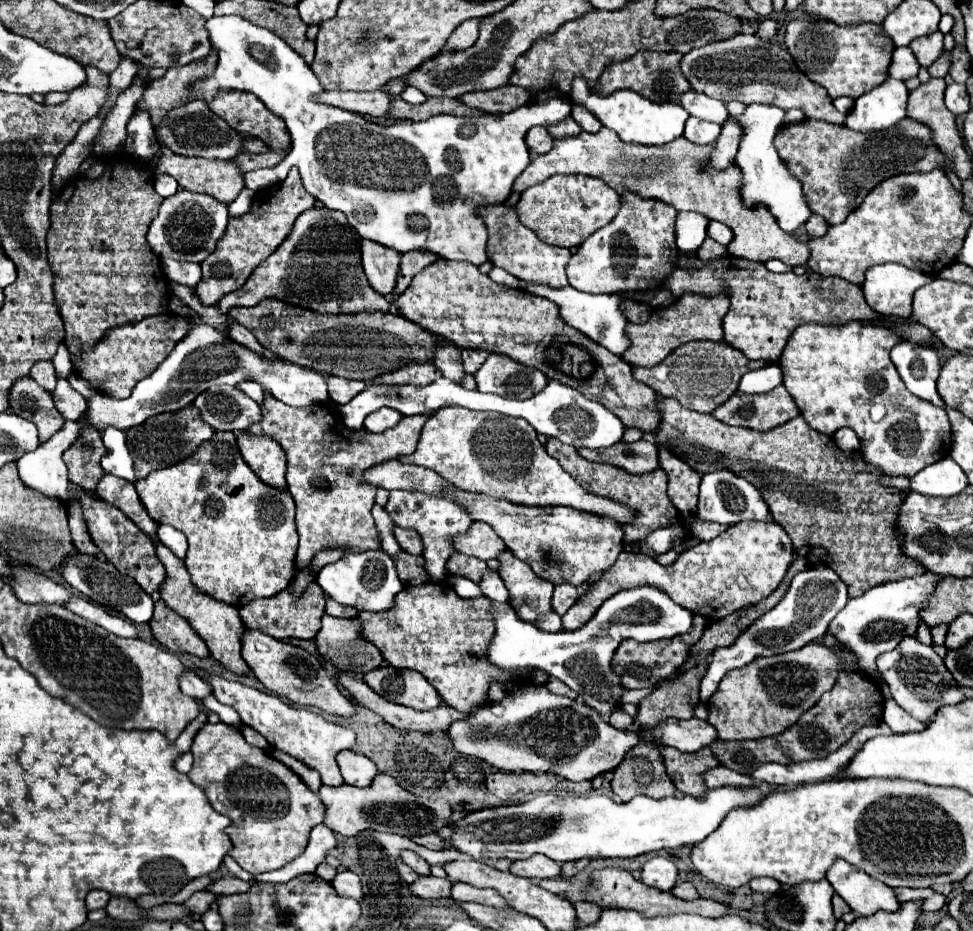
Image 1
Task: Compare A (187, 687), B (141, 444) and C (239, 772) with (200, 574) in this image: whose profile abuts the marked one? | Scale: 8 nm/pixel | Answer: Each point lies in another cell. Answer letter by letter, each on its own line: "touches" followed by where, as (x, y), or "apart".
A: apart
B: touches (180, 461)
C: apart

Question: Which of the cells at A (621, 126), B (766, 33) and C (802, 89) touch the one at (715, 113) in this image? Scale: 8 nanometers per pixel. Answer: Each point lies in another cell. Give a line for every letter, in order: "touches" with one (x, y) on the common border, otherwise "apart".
A: touches (684, 108)
B: apart
C: touches (708, 96)

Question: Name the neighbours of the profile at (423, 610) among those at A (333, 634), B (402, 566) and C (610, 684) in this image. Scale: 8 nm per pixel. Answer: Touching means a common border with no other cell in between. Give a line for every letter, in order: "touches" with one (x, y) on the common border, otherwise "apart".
A: touches (371, 641)
B: touches (418, 585)
C: touches (494, 626)

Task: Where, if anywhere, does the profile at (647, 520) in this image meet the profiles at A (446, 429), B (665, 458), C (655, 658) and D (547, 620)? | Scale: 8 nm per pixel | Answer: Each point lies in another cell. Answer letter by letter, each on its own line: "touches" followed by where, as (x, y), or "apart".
A: touches (589, 491)
B: touches (666, 489)
C: apart
D: apart

